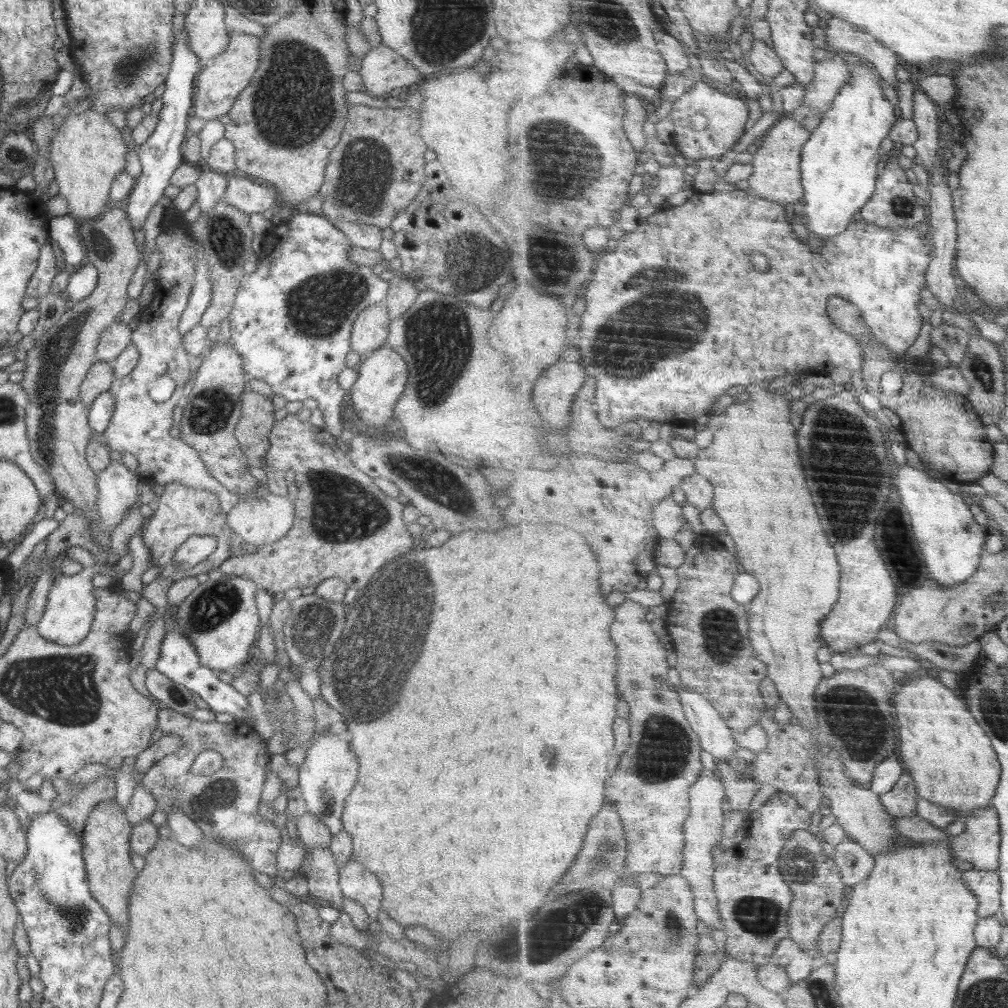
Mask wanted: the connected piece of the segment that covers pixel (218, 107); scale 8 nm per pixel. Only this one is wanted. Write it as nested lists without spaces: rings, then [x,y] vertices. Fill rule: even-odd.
[[[230,31],[227,49],[212,59],[211,63],[204,63],[202,70],[197,75],[197,90],[194,93],[194,106],[192,114],[206,121],[216,120],[219,116],[229,114],[236,97],[248,86],[248,82],[254,76],[254,70],[260,64],[260,39],[257,36]]]

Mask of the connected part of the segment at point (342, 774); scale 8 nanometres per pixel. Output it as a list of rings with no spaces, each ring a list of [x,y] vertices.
[[[330,731],[317,733],[317,735],[318,738],[312,741],[306,750],[304,762],[299,765],[300,782],[298,784],[307,805],[307,811],[322,820],[334,836],[342,830],[345,823],[345,799],[357,782],[359,764],[354,752],[350,750],[348,740],[342,741],[338,739],[336,733]]]

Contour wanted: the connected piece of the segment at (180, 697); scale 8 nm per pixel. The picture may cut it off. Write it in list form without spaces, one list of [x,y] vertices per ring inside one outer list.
[[[155,668],[146,673],[145,684],[155,700],[162,702],[170,710],[188,714],[198,708],[192,699],[192,691],[175,680],[170,680]]]

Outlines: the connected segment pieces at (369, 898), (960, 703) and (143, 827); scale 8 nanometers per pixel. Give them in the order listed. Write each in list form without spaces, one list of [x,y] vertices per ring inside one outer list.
[[[354,856],[347,865],[338,868],[338,870],[339,887],[343,896],[361,904],[368,916],[373,921],[377,921],[383,899],[383,890],[378,878],[370,874]]]
[[[922,671],[912,674],[902,690],[898,690],[896,706],[900,716],[900,734],[902,734],[901,753],[903,764],[909,770],[922,798],[940,804],[952,812],[957,812],[969,818],[975,812],[986,810],[993,806],[995,794],[1003,781],[1003,765],[999,753],[988,736],[987,729],[980,726],[980,721],[974,718],[974,714],[968,710],[967,702],[959,697],[959,694],[944,683],[941,679],[934,678],[930,671]]]
[[[116,799],[106,800],[90,812],[80,839],[93,897],[104,907],[111,922],[114,921],[126,929],[129,924],[130,893],[139,873],[134,871],[134,865],[131,863],[131,851],[144,858],[159,839],[157,826],[150,819],[132,826]]]

